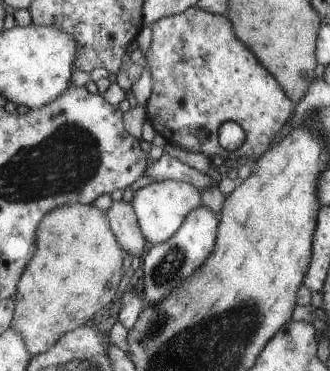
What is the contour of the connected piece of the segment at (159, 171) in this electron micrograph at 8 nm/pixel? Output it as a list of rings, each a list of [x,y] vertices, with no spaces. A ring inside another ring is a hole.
[[[163,153],[160,159],[147,160],[145,171],[141,172],[140,175],[147,176],[151,181],[165,179],[183,181],[198,188],[198,190],[204,189],[204,186],[212,181],[208,176],[200,174],[196,169],[181,163],[178,159],[170,157],[166,153]]]

